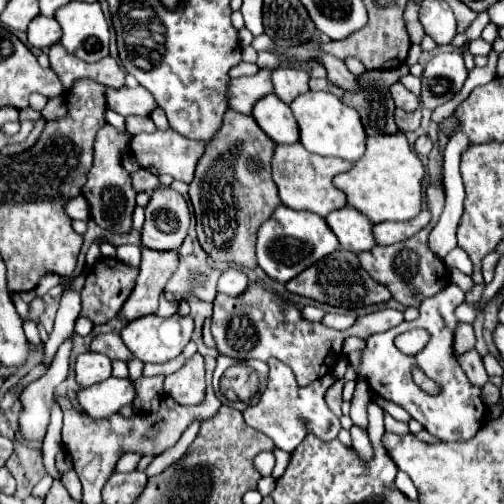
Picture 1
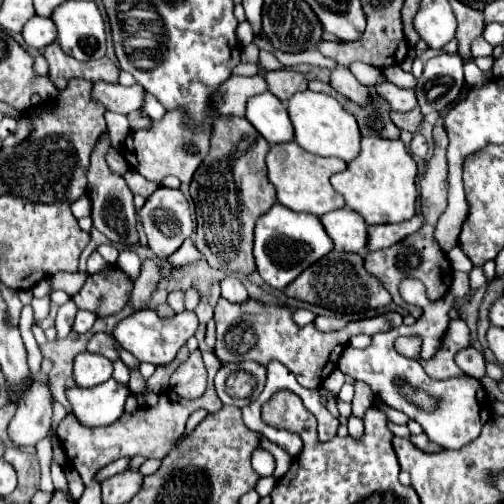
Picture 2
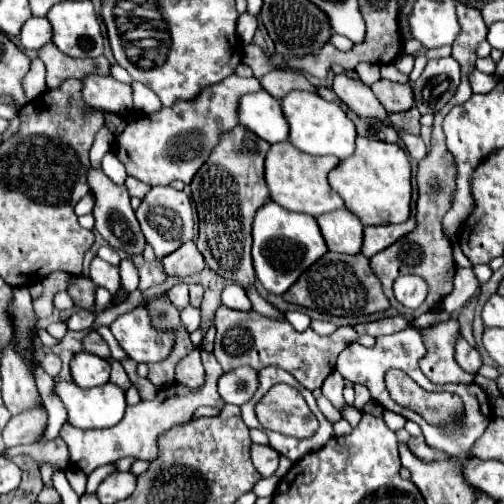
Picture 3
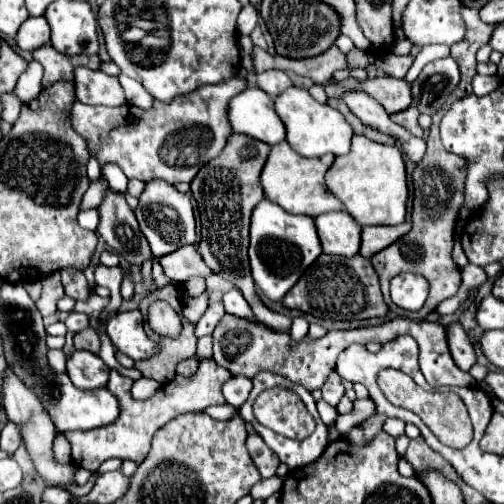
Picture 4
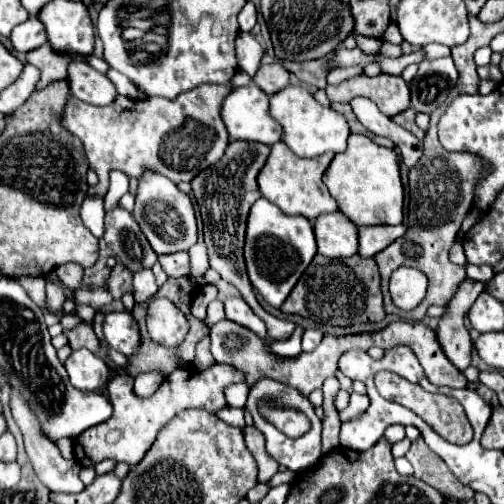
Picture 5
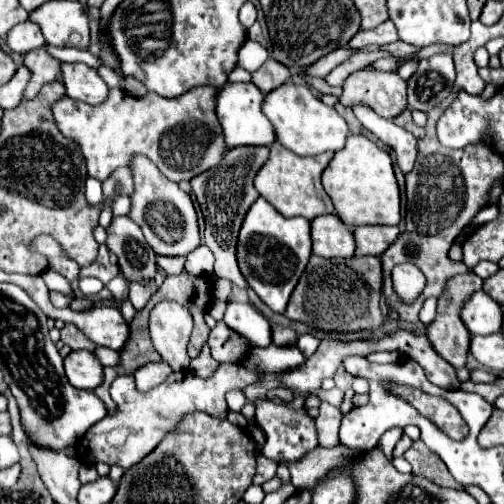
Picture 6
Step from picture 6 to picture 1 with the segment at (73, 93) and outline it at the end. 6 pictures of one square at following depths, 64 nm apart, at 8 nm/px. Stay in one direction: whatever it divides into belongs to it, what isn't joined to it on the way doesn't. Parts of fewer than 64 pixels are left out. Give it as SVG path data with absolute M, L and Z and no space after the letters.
M144 86L120 88L120 90L108 88L106 102L108 102L108 108L112 108L122 116L132 116L132 114L150 116L158 108L154 96L148 90L144 90Z

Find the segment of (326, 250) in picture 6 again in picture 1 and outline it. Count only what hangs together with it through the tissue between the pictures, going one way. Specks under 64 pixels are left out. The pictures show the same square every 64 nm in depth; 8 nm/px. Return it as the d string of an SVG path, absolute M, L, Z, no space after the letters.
M352 206L334 210L326 216L326 222L340 240L340 248L348 248L358 254L376 246L372 222Z

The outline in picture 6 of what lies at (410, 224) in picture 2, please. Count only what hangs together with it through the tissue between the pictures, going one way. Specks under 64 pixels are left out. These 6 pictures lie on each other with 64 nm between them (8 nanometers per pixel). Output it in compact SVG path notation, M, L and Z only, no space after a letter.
M358 226L354 228L354 256L380 256L398 238L398 234L398 226Z

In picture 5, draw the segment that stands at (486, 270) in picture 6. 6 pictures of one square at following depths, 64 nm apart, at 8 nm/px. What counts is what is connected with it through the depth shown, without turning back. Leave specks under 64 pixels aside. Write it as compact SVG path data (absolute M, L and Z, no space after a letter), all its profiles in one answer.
M466 264L466 278L470 278L470 280L478 280L478 282L486 284L492 276L494 276L494 272L492 272L490 266L472 266L472 264Z

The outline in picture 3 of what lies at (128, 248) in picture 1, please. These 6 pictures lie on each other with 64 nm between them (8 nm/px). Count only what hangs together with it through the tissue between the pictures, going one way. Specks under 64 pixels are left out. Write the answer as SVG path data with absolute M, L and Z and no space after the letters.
M122 258L122 262L120 262L120 276L122 276L122 288L126 292L134 292L138 288L140 276L138 276L138 268L134 266L132 258Z

